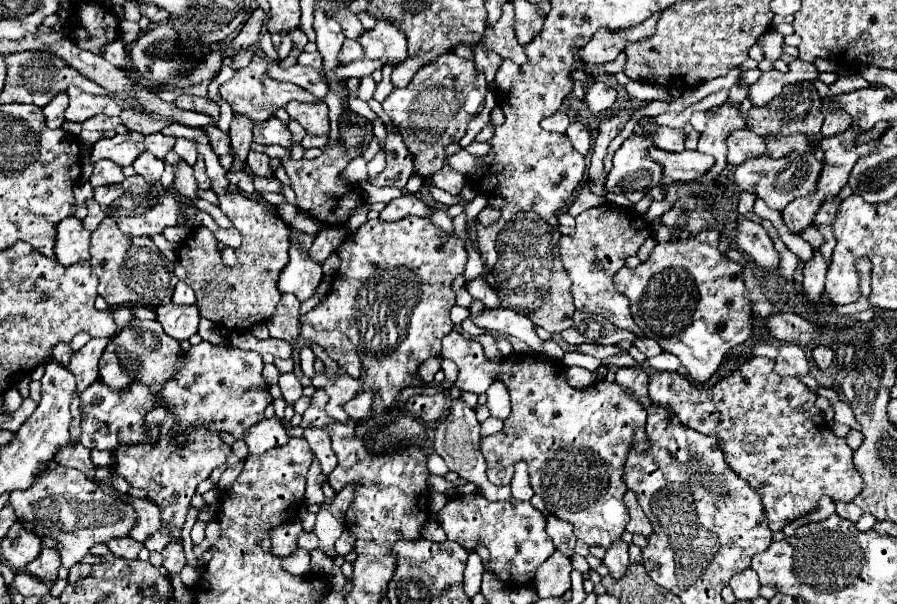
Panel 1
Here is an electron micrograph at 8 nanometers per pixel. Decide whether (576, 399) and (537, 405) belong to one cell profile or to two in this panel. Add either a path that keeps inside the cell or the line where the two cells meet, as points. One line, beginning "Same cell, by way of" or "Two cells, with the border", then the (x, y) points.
Same cell, by way of (564, 406)

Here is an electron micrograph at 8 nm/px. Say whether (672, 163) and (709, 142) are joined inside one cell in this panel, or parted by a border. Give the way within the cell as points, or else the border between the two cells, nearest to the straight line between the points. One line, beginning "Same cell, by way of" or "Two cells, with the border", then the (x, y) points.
Two cells, with the border (696, 151), (714, 156), (716, 160), (715, 165), (702, 177), (698, 184)

